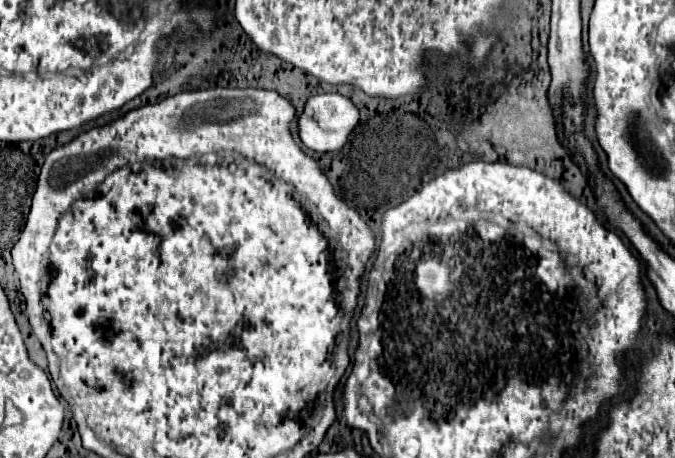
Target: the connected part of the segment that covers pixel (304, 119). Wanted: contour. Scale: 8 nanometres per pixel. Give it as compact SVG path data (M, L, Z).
M317 94L305 102L303 114L297 120L301 142L313 152L333 152L345 146L351 130L359 122L359 112L353 102L341 94Z

